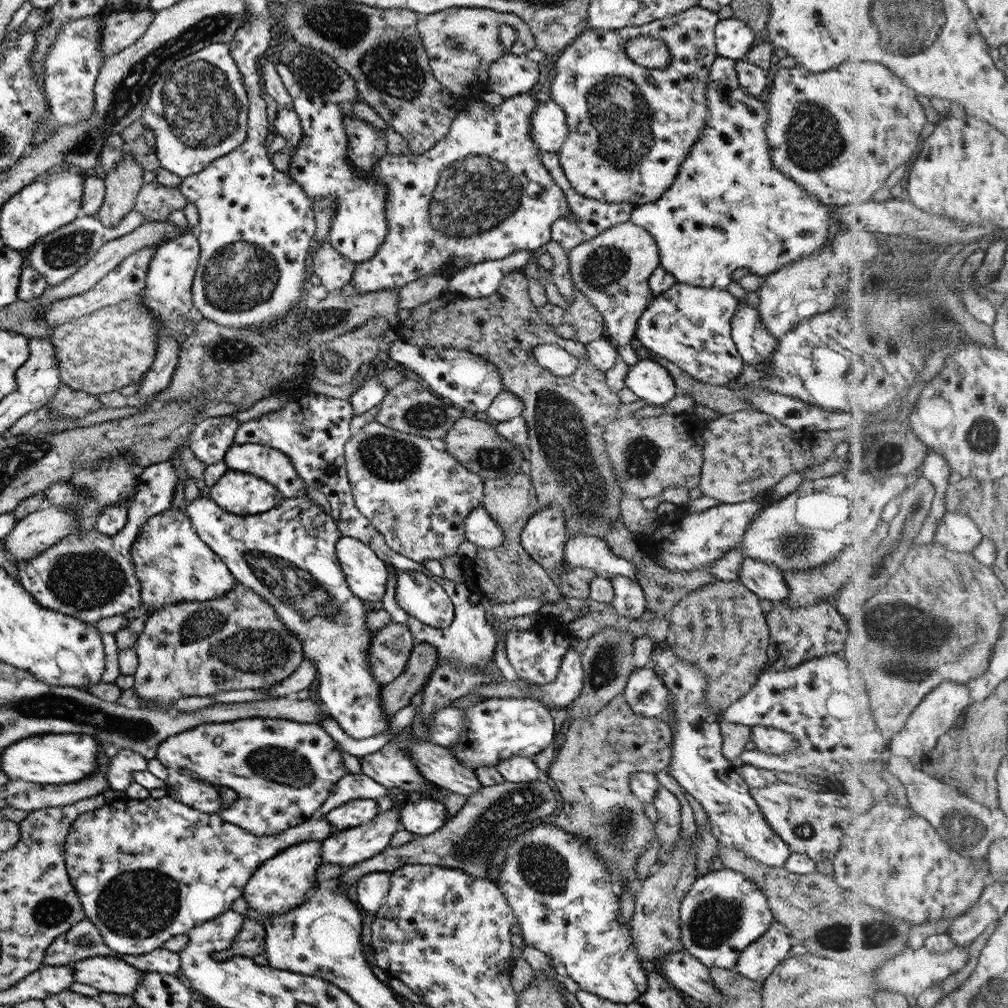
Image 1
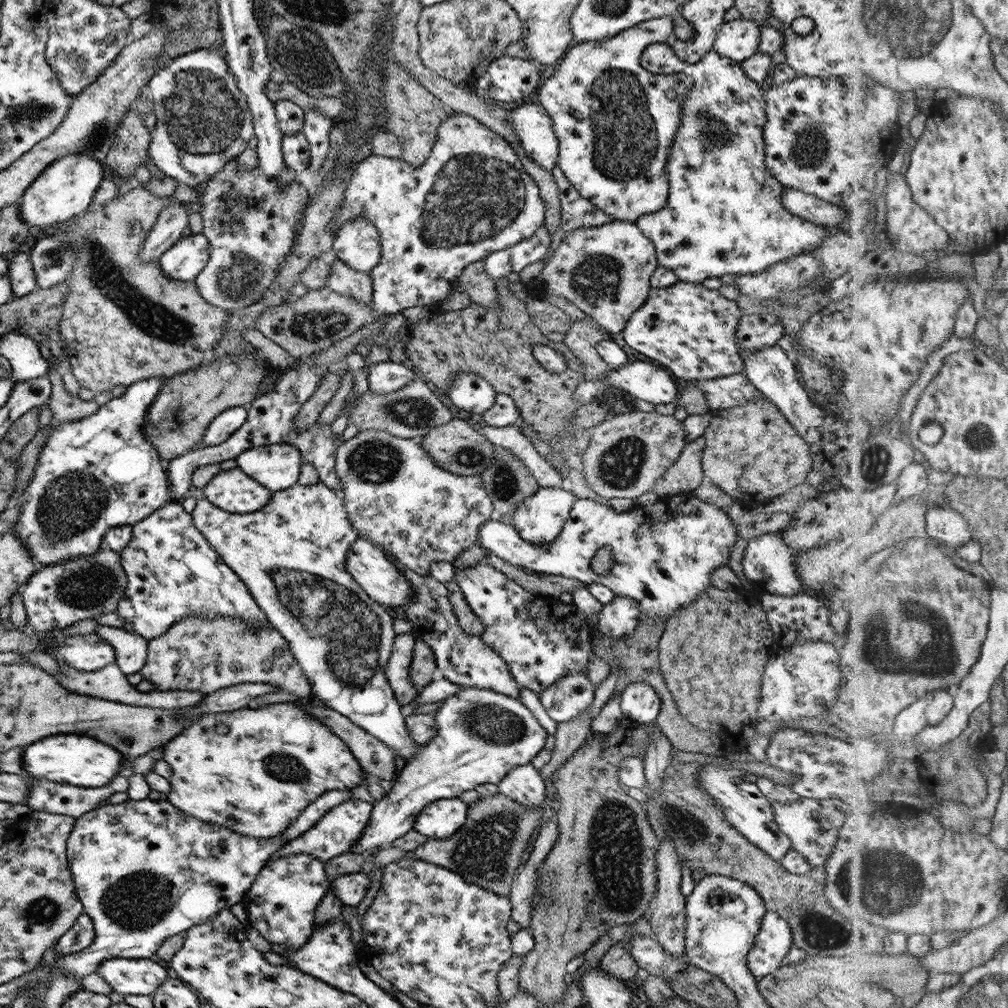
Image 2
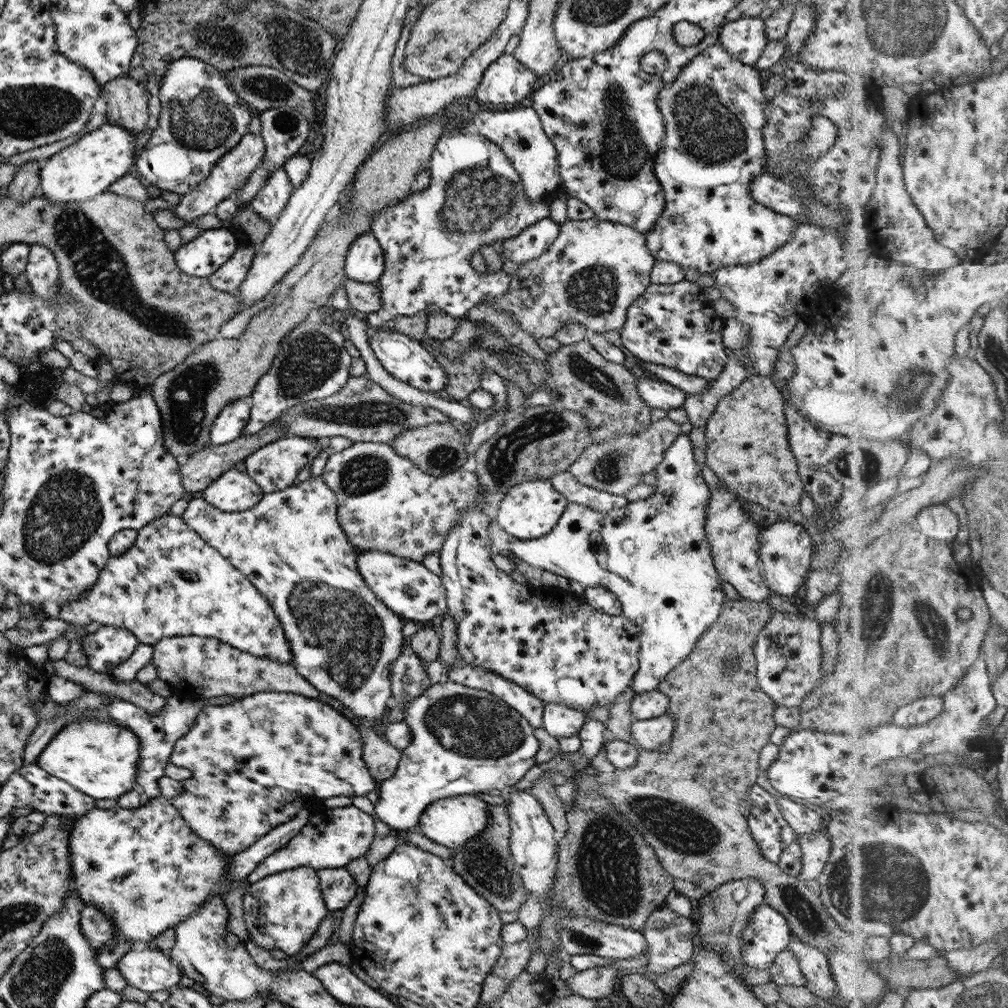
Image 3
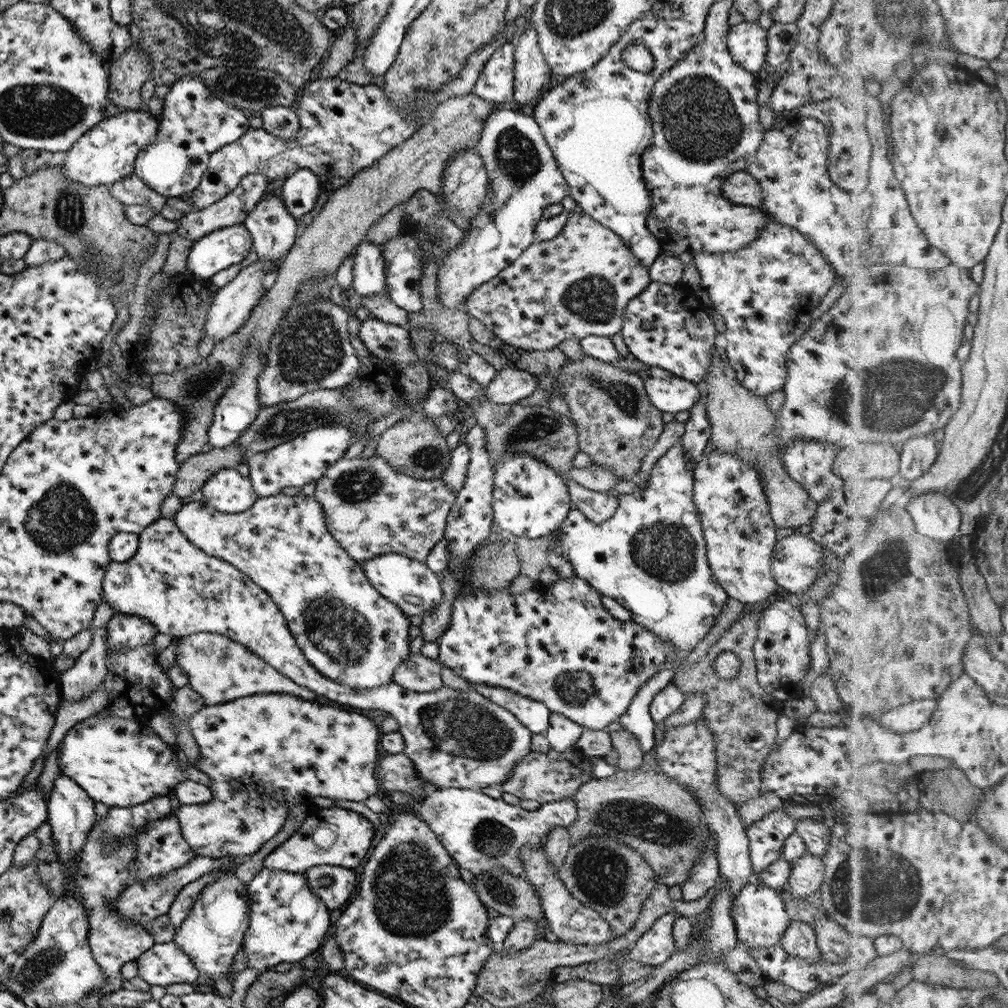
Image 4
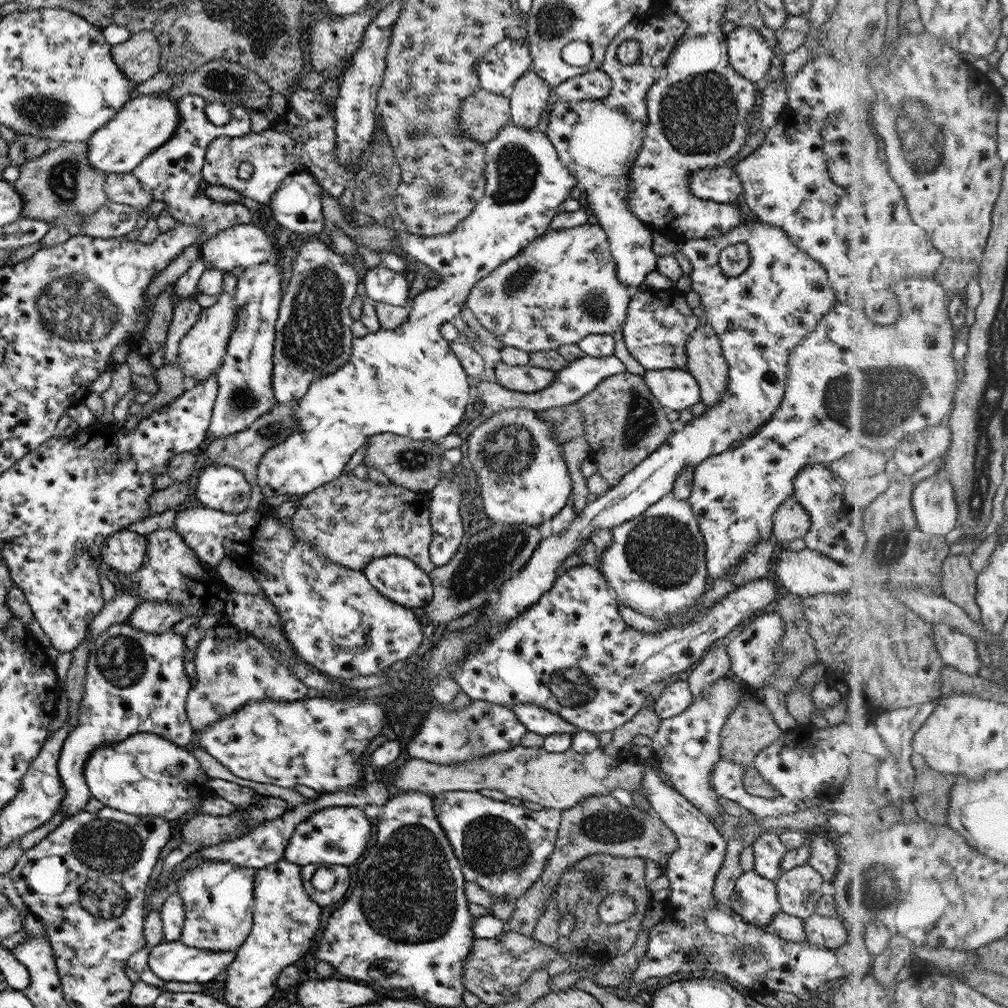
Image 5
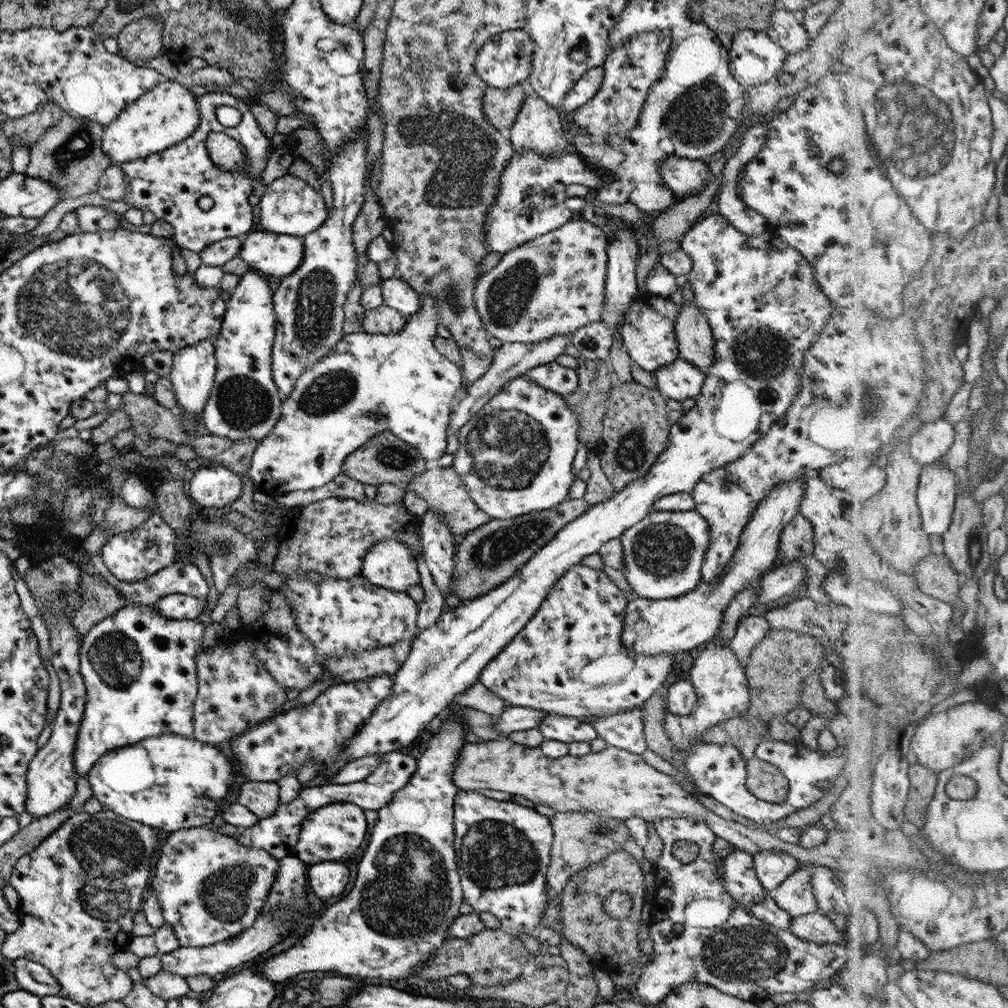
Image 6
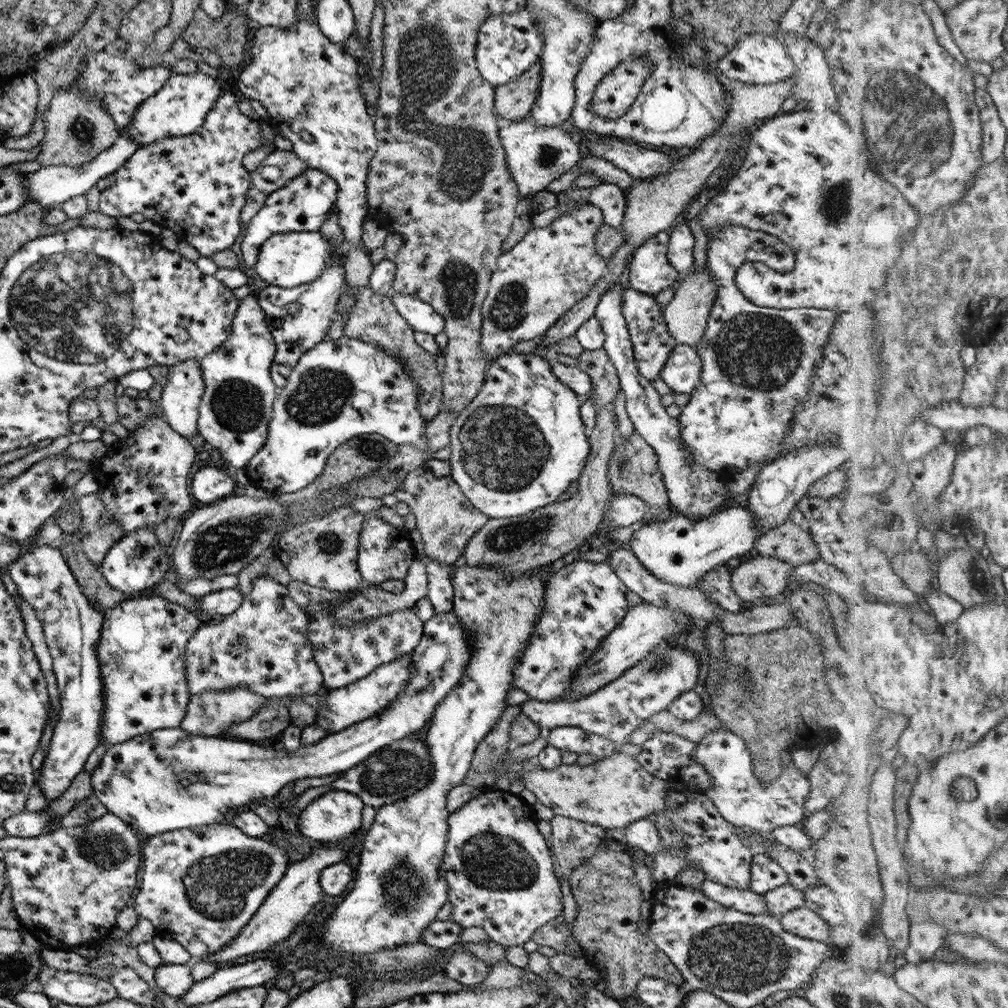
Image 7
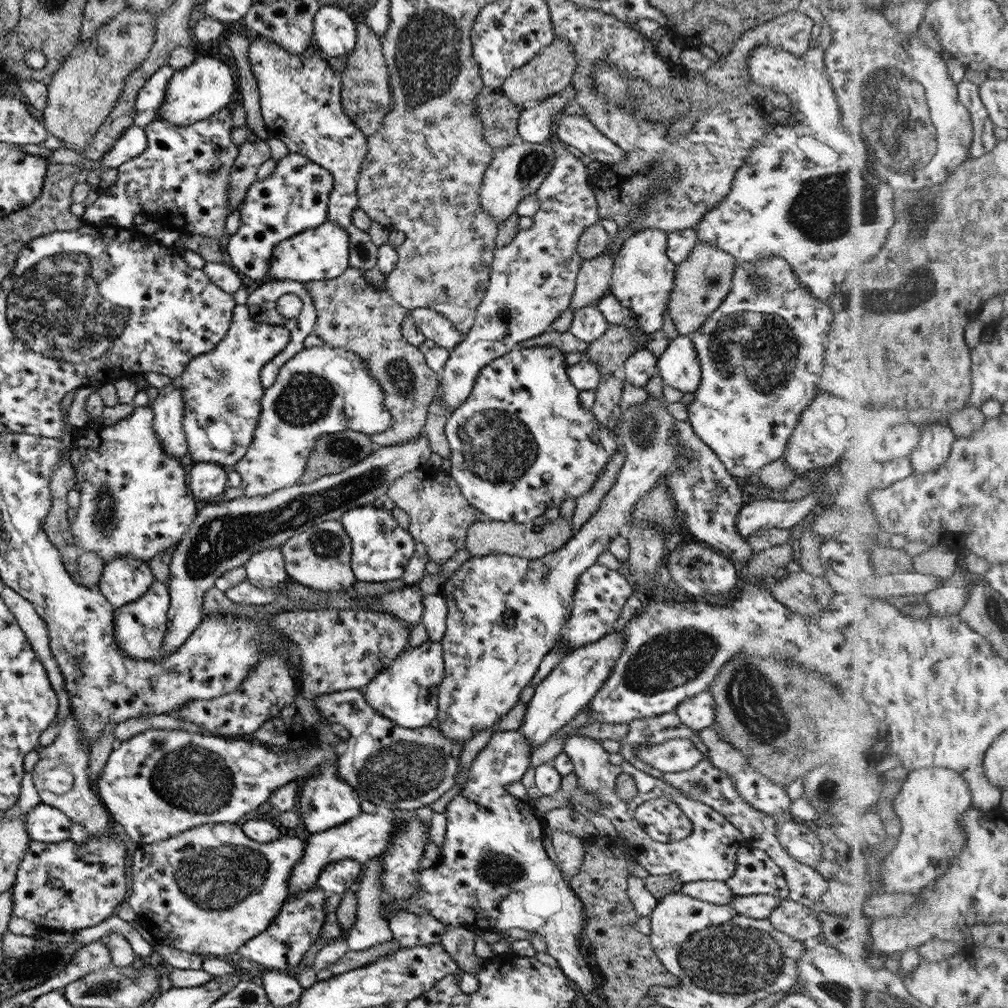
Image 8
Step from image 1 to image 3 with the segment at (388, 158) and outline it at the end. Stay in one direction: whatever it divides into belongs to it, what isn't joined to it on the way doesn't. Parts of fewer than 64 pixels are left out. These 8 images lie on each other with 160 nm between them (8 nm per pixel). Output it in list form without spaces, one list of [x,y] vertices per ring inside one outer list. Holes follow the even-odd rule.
[[[467,125],[457,126],[439,136],[429,160],[428,185],[422,191],[413,190],[404,199],[385,205],[370,218],[370,233],[377,239],[384,263],[377,280],[382,307],[367,314],[367,330],[386,327],[385,322],[393,321],[396,316],[412,315],[431,305],[452,317],[463,317],[484,295],[509,293],[509,274],[503,270],[476,272],[469,265],[469,256],[478,252],[483,244],[517,236],[534,222],[549,217],[546,202],[526,199],[526,190],[513,169],[511,161],[496,144]]]

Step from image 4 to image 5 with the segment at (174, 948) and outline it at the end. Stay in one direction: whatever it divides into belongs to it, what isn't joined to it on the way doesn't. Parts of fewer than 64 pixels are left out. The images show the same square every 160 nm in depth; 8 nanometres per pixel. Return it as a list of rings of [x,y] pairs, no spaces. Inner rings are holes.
[[[179,940],[161,942],[150,947],[149,954],[147,954],[147,968],[164,982],[207,983],[231,964],[235,953],[236,950],[231,952],[211,952],[199,948],[191,948]]]

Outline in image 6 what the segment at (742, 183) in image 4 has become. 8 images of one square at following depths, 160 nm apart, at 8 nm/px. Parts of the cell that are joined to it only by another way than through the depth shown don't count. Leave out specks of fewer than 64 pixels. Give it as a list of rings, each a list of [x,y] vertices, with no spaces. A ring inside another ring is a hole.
[[[668,156],[656,166],[661,180],[682,197],[703,188],[709,181],[707,162],[691,160],[679,156]]]

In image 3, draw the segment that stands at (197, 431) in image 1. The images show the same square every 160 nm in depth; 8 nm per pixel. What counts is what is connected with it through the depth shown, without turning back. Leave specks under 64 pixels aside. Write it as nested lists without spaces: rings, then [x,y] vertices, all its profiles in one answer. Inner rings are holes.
[[[238,399],[223,406],[209,429],[208,444],[211,446],[228,444],[242,436],[249,414],[248,399]]]

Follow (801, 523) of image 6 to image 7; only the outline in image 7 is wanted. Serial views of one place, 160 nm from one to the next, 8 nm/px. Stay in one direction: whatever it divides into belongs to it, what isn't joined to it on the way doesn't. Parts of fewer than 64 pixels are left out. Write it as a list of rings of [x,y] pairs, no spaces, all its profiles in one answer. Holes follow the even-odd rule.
[[[789,520],[759,535],[752,547],[761,556],[790,562],[795,567],[818,558],[818,550],[810,533]]]

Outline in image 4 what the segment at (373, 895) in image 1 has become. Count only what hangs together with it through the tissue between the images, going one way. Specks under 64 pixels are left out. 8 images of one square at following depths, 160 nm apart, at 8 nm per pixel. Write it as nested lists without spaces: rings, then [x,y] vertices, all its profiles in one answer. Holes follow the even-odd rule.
[[[315,866],[309,868],[304,878],[311,893],[317,899],[321,899],[328,911],[333,911],[344,906],[345,902],[351,897],[351,893],[356,889],[356,878],[352,869],[333,866]],[[329,877],[331,884],[321,888],[317,884],[317,879]]]

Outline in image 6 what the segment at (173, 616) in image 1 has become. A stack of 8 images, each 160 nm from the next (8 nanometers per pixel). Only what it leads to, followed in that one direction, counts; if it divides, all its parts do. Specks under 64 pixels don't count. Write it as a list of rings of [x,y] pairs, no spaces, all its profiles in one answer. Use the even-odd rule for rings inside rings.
[[[243,637],[241,641],[222,639],[225,643],[217,644],[205,652],[197,654],[194,658],[194,667],[197,679],[197,692],[192,704],[192,738],[203,743],[220,746],[225,740],[244,730],[253,723],[258,723],[265,717],[270,717],[286,702],[285,690],[264,667],[261,661],[256,659],[253,653],[252,641]]]

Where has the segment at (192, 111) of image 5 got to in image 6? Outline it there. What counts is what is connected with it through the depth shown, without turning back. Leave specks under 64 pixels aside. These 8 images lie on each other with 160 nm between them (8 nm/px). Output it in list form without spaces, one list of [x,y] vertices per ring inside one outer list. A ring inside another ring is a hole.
[[[205,93],[196,98],[199,111],[199,124],[183,140],[137,160],[130,160],[118,167],[128,178],[128,191],[122,201],[129,202],[142,212],[151,211],[155,218],[172,226],[171,238],[179,248],[187,248],[198,253],[209,244],[229,237],[244,237],[249,233],[254,218],[247,196],[252,195],[252,180],[264,170],[271,149],[270,139],[257,126],[249,105],[228,93]],[[218,106],[232,106],[239,111],[240,121],[233,127],[222,126],[215,119]],[[209,133],[223,133],[240,142],[246,150],[246,160],[235,171],[221,171],[213,167],[208,159],[205,139]],[[209,195],[213,205],[207,211],[197,207],[197,199]]]

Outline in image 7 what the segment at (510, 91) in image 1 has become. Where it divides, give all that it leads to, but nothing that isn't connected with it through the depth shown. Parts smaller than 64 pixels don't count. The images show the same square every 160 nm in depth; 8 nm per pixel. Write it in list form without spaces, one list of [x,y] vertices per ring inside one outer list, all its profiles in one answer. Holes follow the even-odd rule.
[[[525,6],[517,12],[502,12],[497,16],[489,16],[477,29],[475,66],[493,88],[521,76],[531,65],[538,62],[543,41],[539,39],[539,26],[535,25],[534,16],[534,12]]]

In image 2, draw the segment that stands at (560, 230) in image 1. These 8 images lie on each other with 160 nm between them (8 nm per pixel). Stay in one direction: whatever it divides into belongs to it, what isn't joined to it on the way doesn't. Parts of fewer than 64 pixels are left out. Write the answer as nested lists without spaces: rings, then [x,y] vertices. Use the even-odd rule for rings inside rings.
[[[559,167],[552,168],[560,200],[560,220],[558,227],[563,232],[573,232],[576,228],[591,228],[612,221],[612,218],[600,211],[594,204],[585,200],[564,178]]]

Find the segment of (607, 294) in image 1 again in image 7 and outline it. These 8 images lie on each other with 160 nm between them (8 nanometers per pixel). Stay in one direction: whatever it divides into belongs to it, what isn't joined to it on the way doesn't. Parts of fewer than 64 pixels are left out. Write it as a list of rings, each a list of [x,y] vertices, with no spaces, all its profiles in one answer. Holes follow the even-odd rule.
[[[566,200],[559,203],[558,205],[562,205],[563,209],[573,208],[573,205],[577,205],[577,208],[566,215],[560,215],[545,227],[529,229],[511,249],[503,251],[496,258],[495,270],[490,274],[488,289],[480,305],[482,323],[479,346],[486,357],[493,359],[507,353],[508,349],[517,342],[543,335],[560,316],[565,314],[566,310],[577,304],[578,300],[581,300],[584,294],[587,294],[589,289],[600,280],[606,267],[606,258],[596,253],[594,238],[604,222],[599,208],[590,202],[585,203],[586,201]]]

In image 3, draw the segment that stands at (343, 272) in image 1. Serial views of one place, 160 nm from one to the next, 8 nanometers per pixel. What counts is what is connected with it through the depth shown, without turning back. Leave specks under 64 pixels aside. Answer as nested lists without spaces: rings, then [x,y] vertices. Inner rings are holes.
[[[344,278],[341,284],[351,309],[367,315],[382,307],[377,283],[357,282]]]

